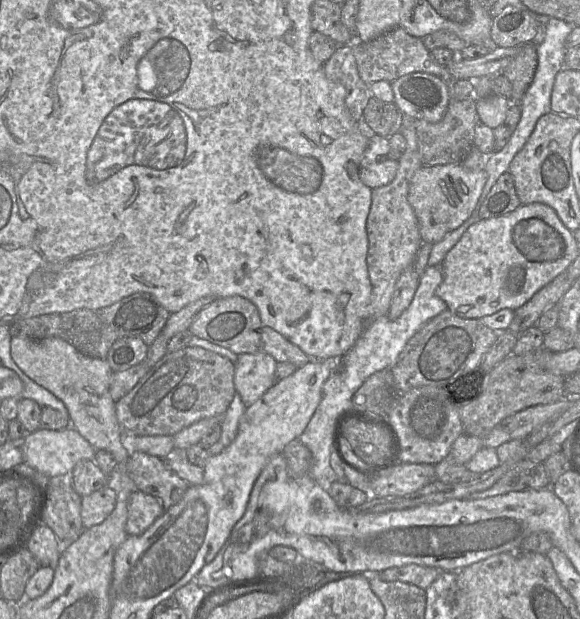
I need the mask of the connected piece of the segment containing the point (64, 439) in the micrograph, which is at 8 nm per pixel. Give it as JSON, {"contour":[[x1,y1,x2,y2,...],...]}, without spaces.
{"contour":[[73,427,63,430,38,429,24,437,24,463,48,477,68,477,81,460,94,460,96,449]]}

